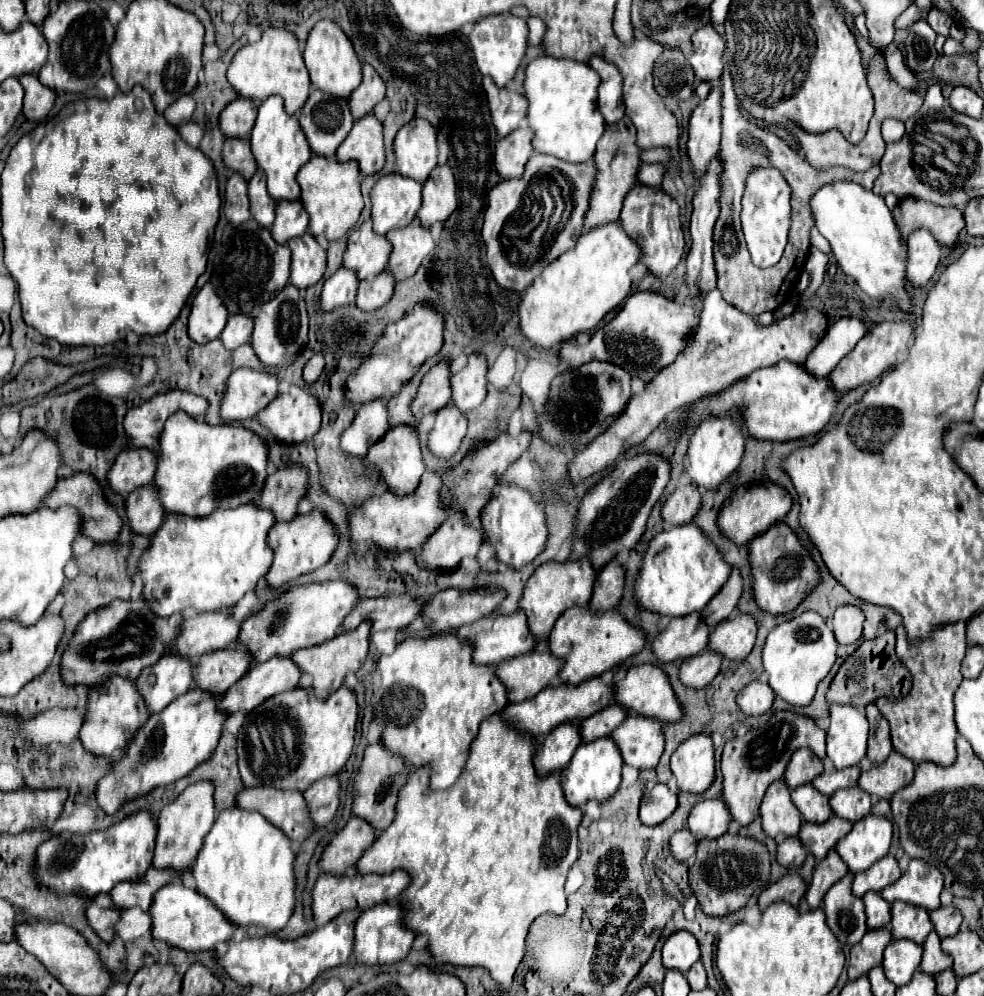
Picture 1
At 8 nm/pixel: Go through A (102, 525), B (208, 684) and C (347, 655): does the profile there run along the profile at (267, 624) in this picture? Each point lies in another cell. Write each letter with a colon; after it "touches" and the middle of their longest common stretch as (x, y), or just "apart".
A: apart
B: touches (246, 651)
C: touches (315, 645)

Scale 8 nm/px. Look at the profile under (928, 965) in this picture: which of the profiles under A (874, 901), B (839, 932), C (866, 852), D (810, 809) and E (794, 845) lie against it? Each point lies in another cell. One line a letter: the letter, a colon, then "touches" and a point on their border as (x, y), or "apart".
A: apart
B: apart
C: apart
D: apart
E: apart

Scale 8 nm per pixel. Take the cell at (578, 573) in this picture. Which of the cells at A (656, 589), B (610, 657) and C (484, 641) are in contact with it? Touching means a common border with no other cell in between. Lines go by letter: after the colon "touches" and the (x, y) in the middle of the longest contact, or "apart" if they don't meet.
A: apart
B: touches (559, 617)
C: touches (527, 627)

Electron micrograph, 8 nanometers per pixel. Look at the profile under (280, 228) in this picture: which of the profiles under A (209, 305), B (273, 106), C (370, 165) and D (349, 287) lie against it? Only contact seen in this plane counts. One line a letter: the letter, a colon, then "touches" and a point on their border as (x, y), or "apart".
A: apart
B: touches (287, 200)
C: apart
D: apart

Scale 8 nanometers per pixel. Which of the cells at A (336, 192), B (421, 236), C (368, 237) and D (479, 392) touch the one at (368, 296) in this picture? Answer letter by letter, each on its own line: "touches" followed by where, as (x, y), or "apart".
A: apart
B: touches (391, 276)
C: touches (372, 278)
D: apart

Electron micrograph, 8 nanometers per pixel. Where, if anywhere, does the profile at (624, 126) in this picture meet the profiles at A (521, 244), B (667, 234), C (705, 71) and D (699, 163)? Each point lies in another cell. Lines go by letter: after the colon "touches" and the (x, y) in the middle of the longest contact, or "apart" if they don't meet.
A: touches (590, 194)
B: touches (623, 201)
C: apart
D: apart

